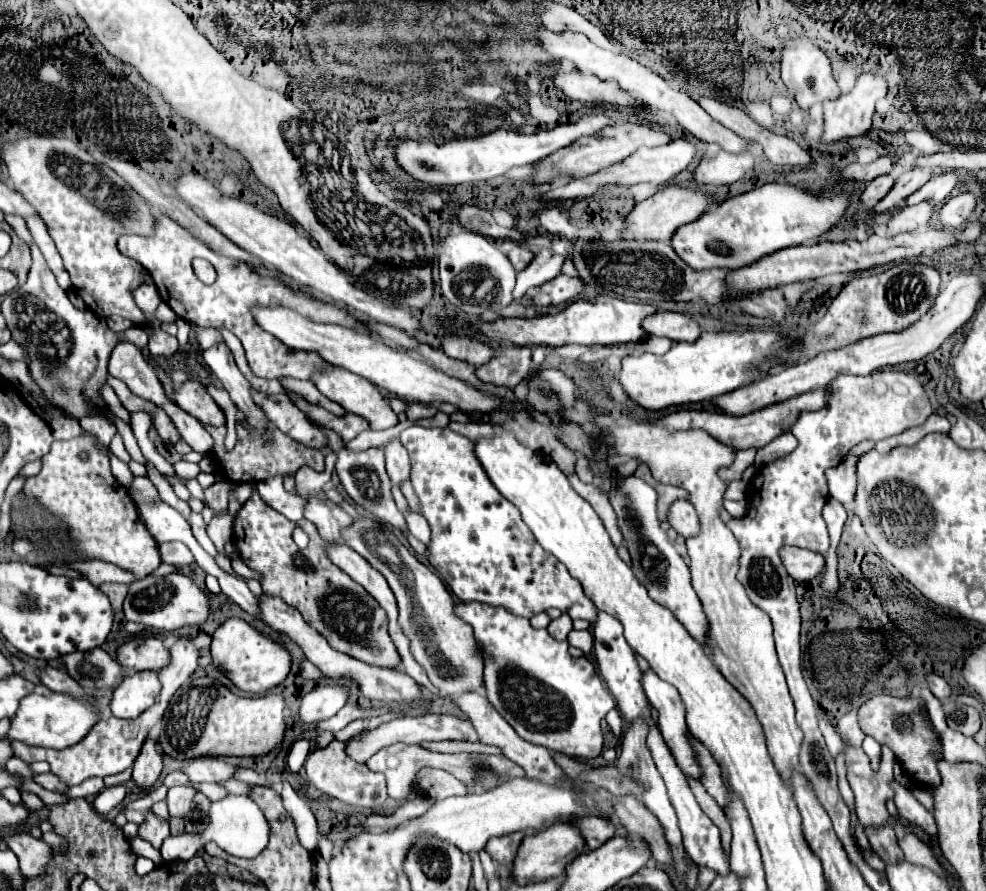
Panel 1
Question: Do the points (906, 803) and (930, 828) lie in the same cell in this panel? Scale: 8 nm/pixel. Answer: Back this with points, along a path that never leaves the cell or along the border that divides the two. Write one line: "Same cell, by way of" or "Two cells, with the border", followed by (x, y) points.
Same cell, by way of (920, 814)

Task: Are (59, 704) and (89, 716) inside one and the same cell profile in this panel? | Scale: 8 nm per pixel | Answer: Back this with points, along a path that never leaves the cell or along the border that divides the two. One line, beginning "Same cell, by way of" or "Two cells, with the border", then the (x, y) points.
Same cell, by way of (72, 712)

